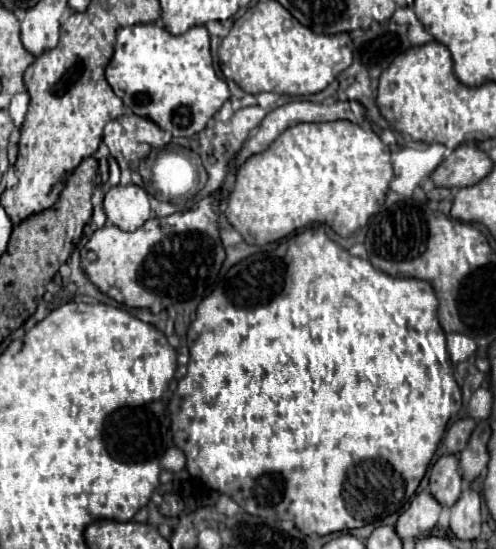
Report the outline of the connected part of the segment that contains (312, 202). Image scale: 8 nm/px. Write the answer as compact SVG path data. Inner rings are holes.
M349 120L323 124L295 124L287 128L265 152L251 156L239 170L233 192L227 200L227 220L243 236L247 244L269 244L287 238L297 228L311 222L323 222L339 236L351 236L363 228L367 220L381 208L393 180L391 150L381 138Z

